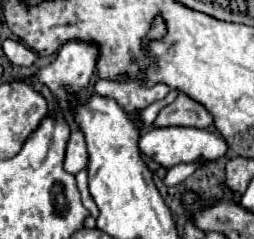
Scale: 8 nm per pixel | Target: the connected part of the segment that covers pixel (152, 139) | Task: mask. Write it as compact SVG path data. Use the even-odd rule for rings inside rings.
M153 127L139 139L139 151L153 159L155 163L163 165L165 169L171 169L179 163L207 163L217 161L227 153L227 143L221 135L211 133L207 129L195 129L195 127Z

